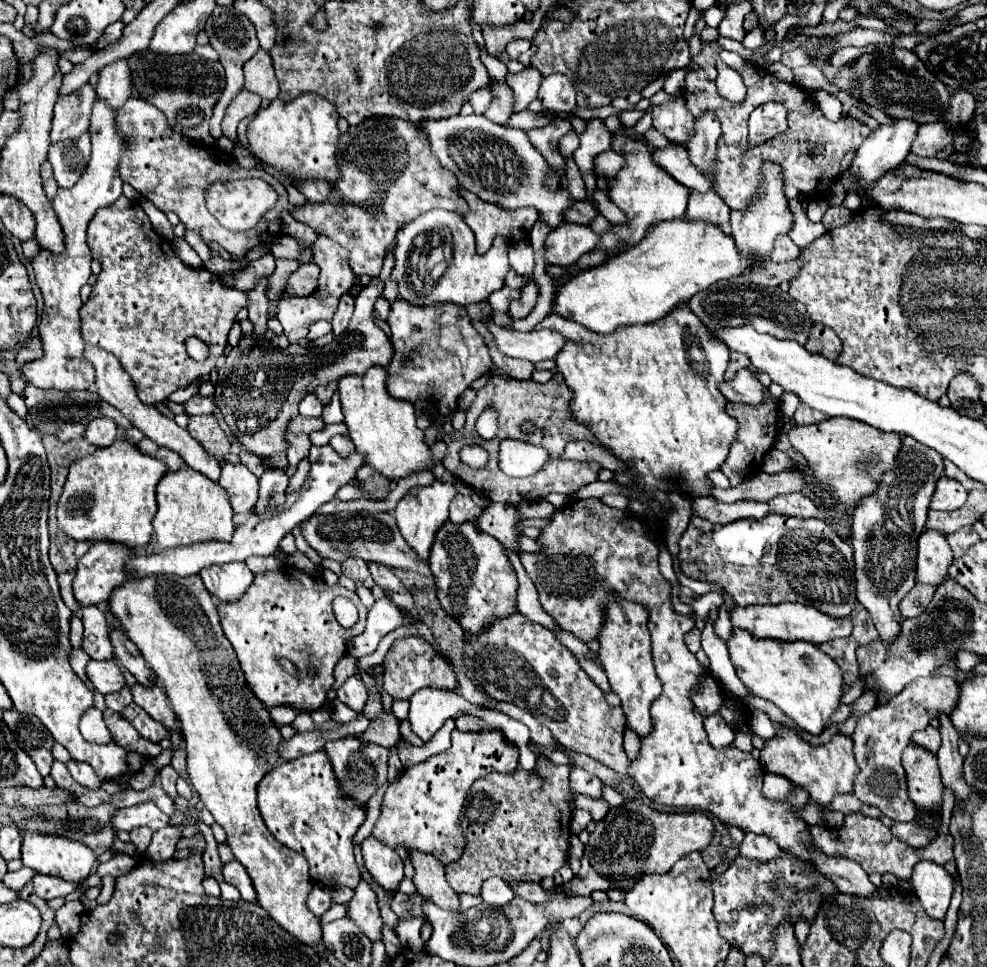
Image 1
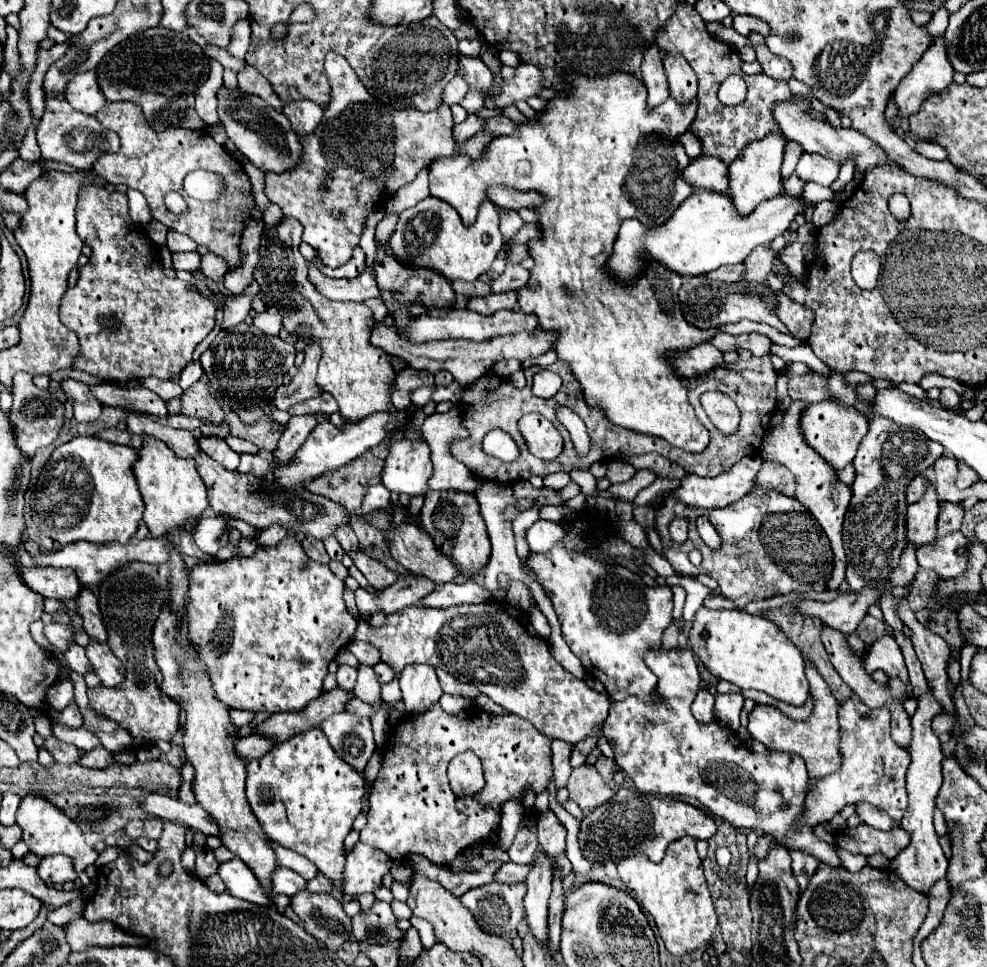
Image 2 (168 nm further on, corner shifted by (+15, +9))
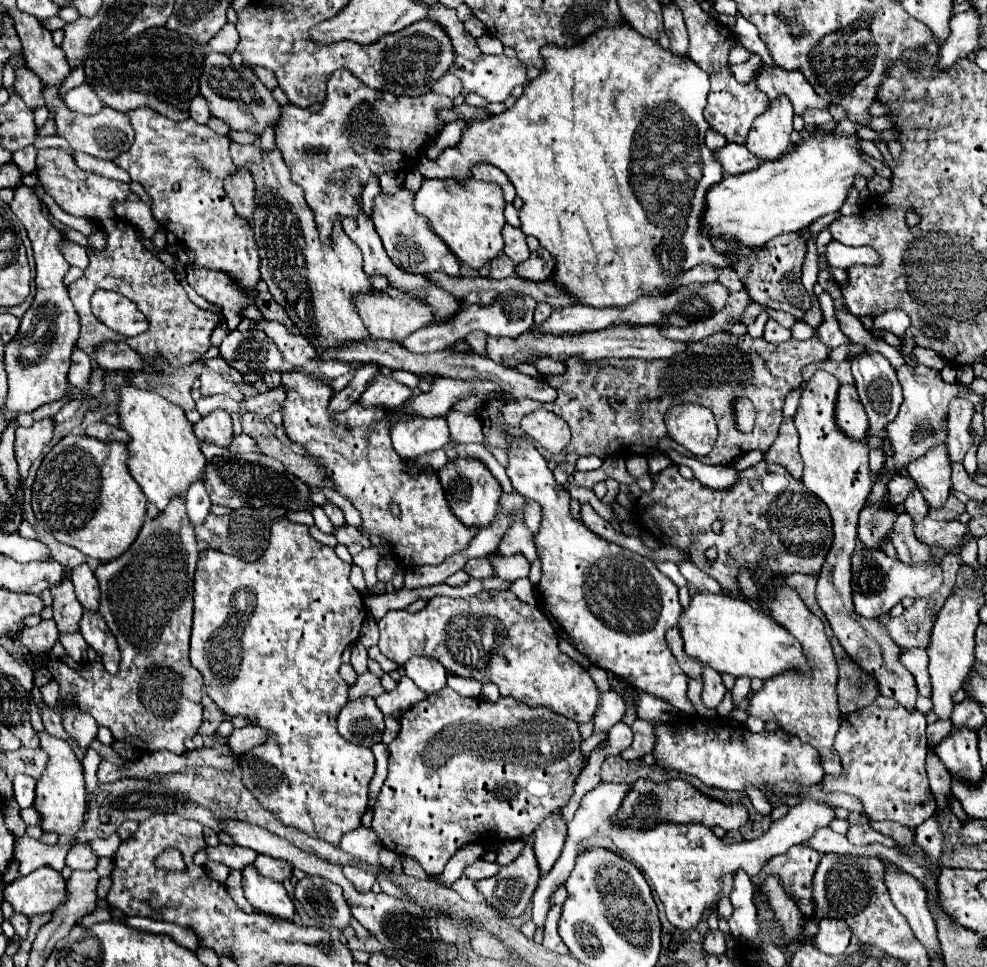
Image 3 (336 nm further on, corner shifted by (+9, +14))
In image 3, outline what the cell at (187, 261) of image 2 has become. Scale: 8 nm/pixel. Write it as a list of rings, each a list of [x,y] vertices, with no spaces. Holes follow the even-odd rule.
[[[137,200],[137,202],[115,202],[115,214],[119,218],[129,220],[131,224],[139,226],[147,238],[155,234],[155,218],[151,214],[151,208],[147,202]]]

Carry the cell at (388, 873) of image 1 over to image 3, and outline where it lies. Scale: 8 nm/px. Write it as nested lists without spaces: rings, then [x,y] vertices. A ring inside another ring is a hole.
[[[343,866],[343,874],[347,876],[347,880],[351,880],[351,884],[355,884],[355,888],[359,888],[359,892],[367,892],[375,884],[373,874],[363,872],[363,870],[355,868],[355,866]]]

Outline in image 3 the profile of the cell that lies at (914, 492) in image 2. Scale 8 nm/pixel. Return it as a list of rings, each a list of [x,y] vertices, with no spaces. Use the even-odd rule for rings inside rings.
[[[897,474],[891,478],[891,484],[887,484],[887,496],[891,496],[891,504],[899,506],[905,502],[907,494],[915,488],[915,480],[911,476],[901,476]]]

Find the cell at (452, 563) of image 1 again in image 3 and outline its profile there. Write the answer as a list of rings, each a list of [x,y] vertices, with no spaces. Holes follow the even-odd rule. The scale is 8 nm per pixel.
[[[457,458],[449,460],[441,470],[439,470],[441,484],[445,488],[447,500],[451,504],[453,514],[465,524],[465,526],[475,526],[475,528],[487,528],[493,518],[497,516],[497,506],[499,506],[499,496],[503,494],[501,484],[497,478],[489,472],[489,468],[481,460],[467,460],[467,458]]]

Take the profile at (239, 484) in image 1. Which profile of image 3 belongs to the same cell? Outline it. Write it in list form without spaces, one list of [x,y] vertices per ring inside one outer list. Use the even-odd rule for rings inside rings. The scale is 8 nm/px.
[[[213,410],[211,414],[201,416],[201,420],[195,424],[195,434],[201,442],[227,448],[229,442],[233,440],[231,416],[225,410]]]

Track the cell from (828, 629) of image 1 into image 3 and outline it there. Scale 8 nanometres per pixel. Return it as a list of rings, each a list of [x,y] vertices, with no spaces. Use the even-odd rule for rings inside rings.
[[[861,544],[855,548],[851,556],[853,566],[853,602],[857,614],[865,618],[879,618],[889,614],[889,610],[899,604],[903,598],[919,600],[931,596],[935,590],[939,590],[943,582],[943,570],[937,562],[931,564],[903,564],[899,558],[889,558],[883,550],[881,552],[867,552],[867,548],[861,548]]]

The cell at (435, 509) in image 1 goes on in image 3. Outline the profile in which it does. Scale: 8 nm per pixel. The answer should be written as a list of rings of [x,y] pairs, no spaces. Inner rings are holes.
[[[415,416],[415,420],[393,424],[391,438],[397,454],[403,460],[415,460],[419,454],[439,450],[447,444],[447,420],[443,420],[443,416],[435,416],[431,420]]]

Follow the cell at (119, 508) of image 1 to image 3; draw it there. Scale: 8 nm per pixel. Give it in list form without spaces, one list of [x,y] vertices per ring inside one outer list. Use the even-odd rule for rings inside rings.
[[[65,436],[43,458],[33,482],[33,512],[37,522],[55,536],[57,542],[83,552],[85,556],[109,562],[121,556],[137,538],[147,518],[147,498],[127,470],[127,446],[123,442],[99,442],[87,436]]]

